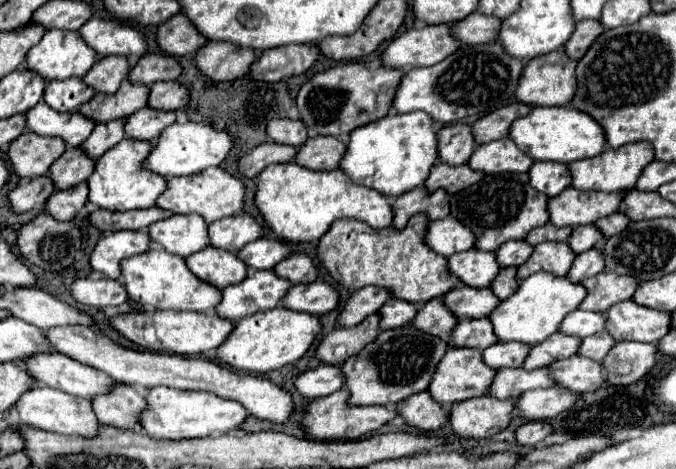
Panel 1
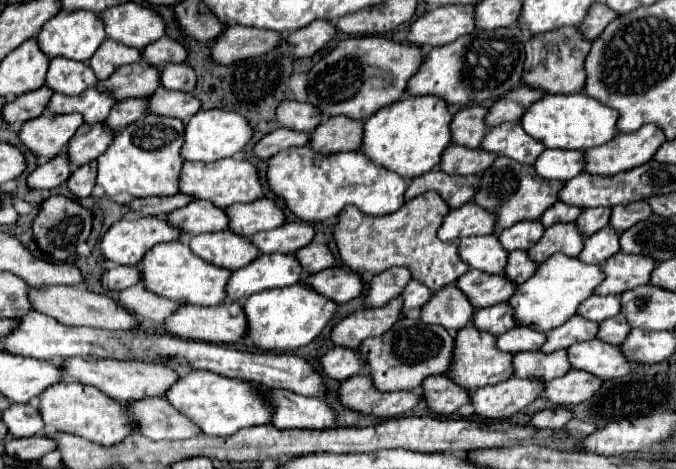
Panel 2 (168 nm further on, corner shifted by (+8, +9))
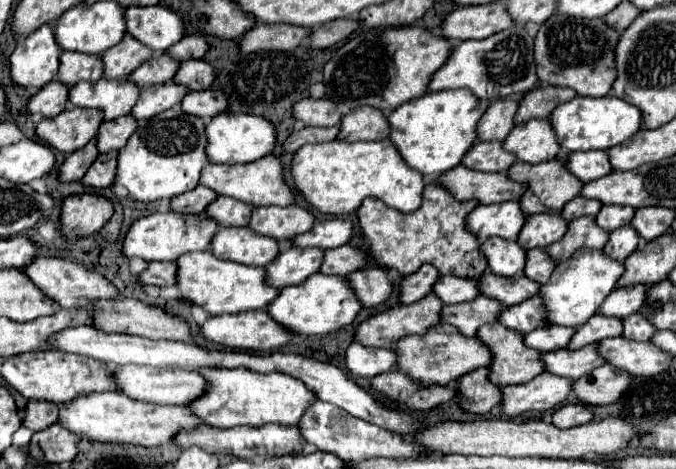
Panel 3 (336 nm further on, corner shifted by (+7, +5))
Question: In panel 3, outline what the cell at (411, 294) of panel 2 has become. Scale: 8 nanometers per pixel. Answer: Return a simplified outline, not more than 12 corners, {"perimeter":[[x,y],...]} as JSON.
{"perimeter":[[439,277],[431,291],[445,305],[479,295],[475,279]]}

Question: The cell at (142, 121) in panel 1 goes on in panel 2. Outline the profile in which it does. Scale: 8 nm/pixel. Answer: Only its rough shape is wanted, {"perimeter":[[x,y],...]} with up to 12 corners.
{"perimeter":[[158,87],[150,97],[156,115],[190,119],[200,107],[192,93]]}

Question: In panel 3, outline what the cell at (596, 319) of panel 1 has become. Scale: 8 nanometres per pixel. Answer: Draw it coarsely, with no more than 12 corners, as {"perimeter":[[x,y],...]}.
{"perimeter":[[647,285],[615,289],[599,307],[605,317],[623,319],[639,311]]}

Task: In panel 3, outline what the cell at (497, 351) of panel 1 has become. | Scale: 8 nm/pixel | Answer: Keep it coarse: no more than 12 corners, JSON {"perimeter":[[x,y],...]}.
{"perimeter":[[547,325],[527,333],[527,347],[539,353],[567,347],[573,331]]}

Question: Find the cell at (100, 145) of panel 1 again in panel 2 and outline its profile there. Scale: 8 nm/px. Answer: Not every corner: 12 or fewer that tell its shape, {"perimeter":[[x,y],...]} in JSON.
{"perimeter":[[150,97],[118,101],[108,127],[120,131],[148,113]]}

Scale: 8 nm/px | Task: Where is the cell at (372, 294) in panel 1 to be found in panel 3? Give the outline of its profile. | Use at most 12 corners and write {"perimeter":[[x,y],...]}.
{"perimeter":[[423,265],[403,277],[399,303],[413,303],[429,295],[437,269]]}

